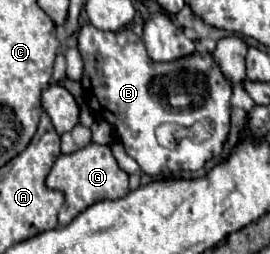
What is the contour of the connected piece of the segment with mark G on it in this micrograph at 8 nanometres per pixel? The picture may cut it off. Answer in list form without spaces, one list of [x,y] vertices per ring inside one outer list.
[[[90,142],[88,146],[72,152],[72,154],[60,154],[58,160],[52,166],[52,172],[46,178],[46,184],[48,184],[48,188],[62,190],[64,196],[66,196],[64,206],[58,212],[60,224],[68,224],[86,206],[98,202],[102,198],[116,200],[116,198],[122,198],[130,192],[128,174],[124,170],[120,170],[120,166],[116,164],[110,146],[102,146],[102,144],[96,144],[96,142]]]

